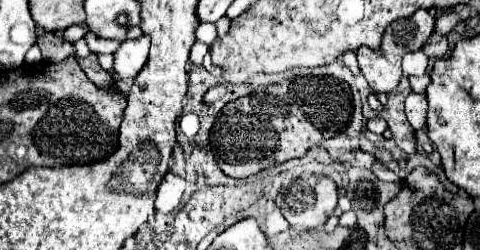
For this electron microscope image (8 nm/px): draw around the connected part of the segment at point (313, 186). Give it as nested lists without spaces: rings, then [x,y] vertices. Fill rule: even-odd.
[[[304,176],[284,186],[276,196],[276,206],[296,230],[322,226],[338,204],[338,186],[328,176]]]

